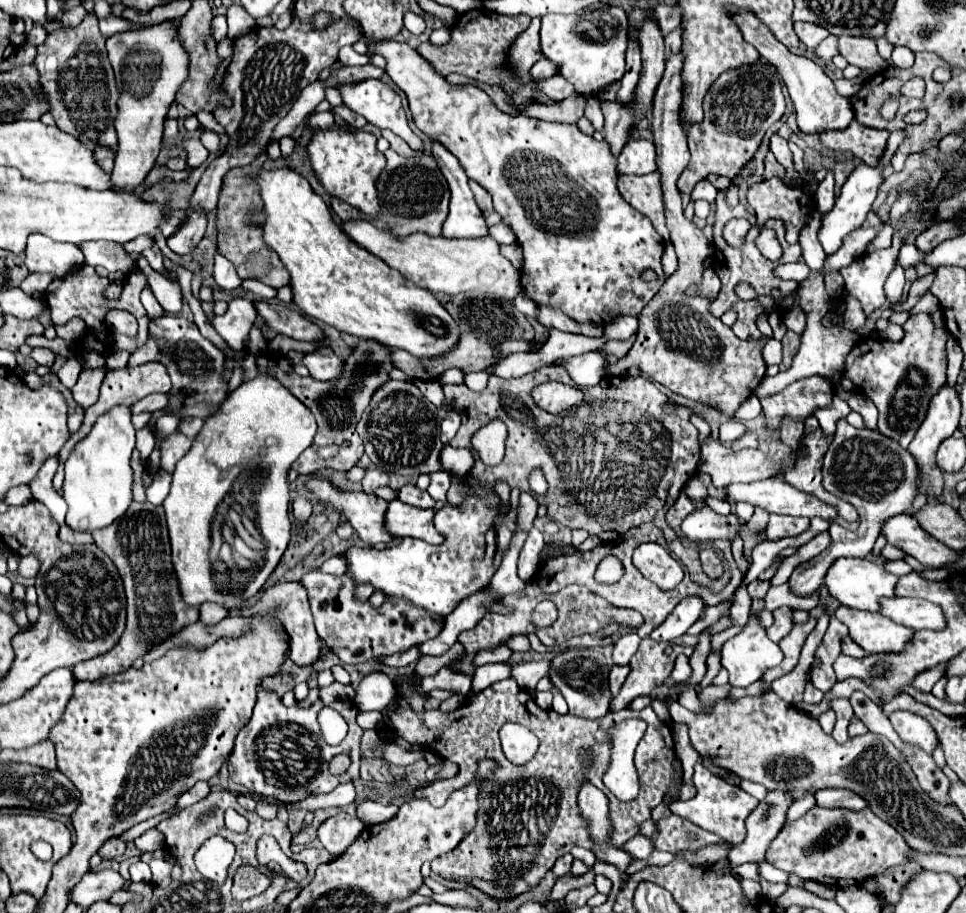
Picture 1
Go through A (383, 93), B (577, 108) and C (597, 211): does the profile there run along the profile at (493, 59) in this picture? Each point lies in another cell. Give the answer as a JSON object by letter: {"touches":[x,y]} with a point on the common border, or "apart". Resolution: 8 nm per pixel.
{"A":"apart","B":{"touches":[565,98]},"C":{"touches":[430,63]}}

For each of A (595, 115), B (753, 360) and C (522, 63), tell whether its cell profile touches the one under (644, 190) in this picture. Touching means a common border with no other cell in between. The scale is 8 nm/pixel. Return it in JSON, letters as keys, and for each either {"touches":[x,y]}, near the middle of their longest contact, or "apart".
{"A":"apart","B":{"touches":[663,205]},"C":"apart"}

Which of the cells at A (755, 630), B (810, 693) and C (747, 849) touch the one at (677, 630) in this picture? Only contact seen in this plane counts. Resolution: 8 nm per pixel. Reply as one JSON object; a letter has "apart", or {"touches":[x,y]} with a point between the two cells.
{"A":"apart","B":"apart","C":"apart"}

